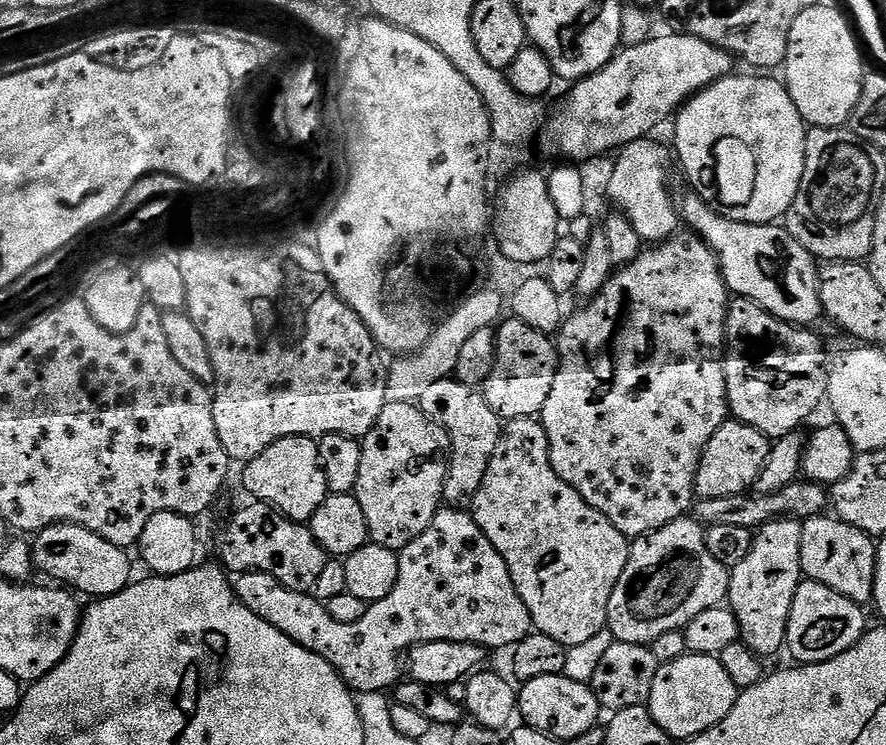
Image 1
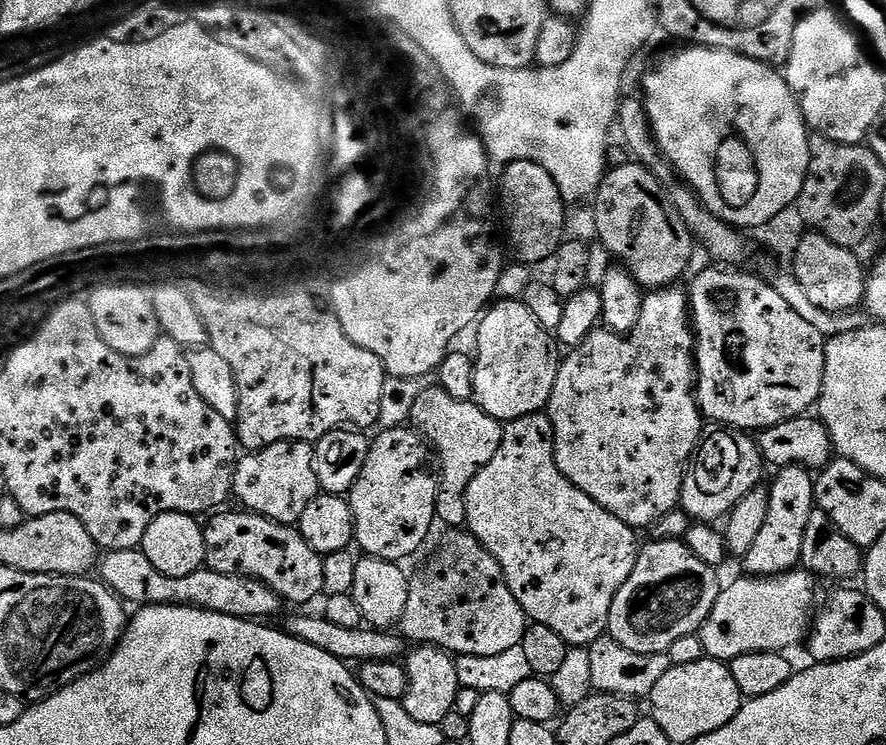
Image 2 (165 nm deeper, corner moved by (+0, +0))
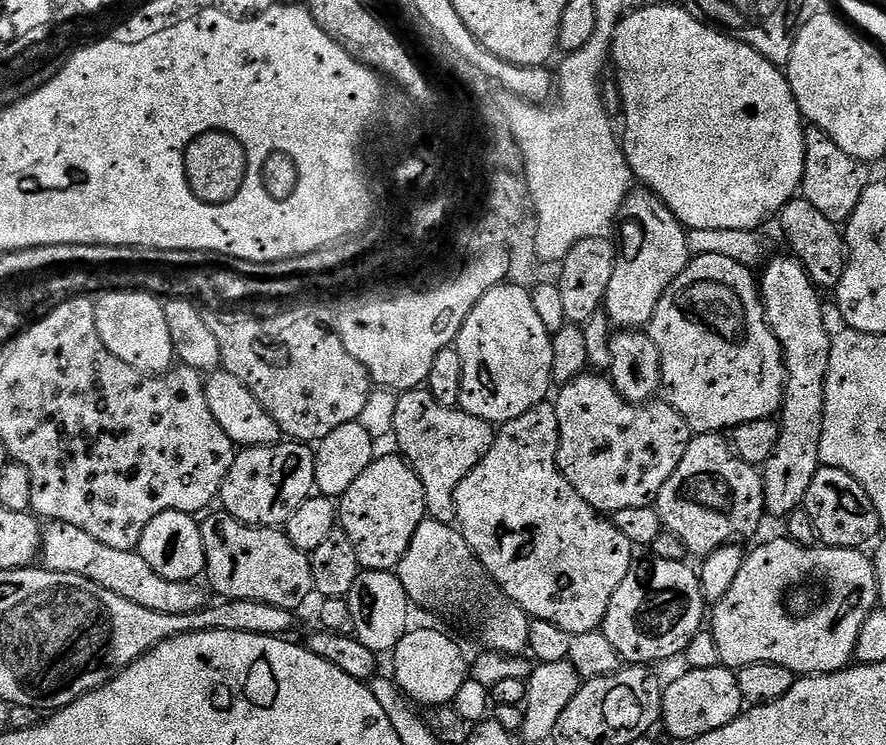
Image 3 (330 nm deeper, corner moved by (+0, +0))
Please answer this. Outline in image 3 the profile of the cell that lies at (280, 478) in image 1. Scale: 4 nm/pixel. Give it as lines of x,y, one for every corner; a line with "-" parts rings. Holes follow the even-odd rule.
304,442
267,444
265,448
244,448
237,451
236,461
226,474
218,497
224,503
223,511
258,528
275,528
287,525
290,514
302,506
316,487
314,462
316,453

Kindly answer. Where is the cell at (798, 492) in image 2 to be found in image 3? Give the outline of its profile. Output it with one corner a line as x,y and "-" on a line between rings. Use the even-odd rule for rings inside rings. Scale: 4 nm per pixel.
785,254
773,264
767,264
763,265
764,273
759,273
758,287
764,302
764,319
784,349
786,379
784,403
778,413
780,437
770,458
762,466
764,507
769,517
787,518
803,505
806,490
810,490
814,474
822,467
820,443
824,421
824,379
830,366
832,336
824,325
821,293
799,260

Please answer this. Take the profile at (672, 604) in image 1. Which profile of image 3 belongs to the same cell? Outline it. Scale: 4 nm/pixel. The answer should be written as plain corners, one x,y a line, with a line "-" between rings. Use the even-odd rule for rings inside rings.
637,559
622,578
602,625
621,661
632,666
656,666
659,660
677,659
706,624
706,601
697,569
688,562
649,559

